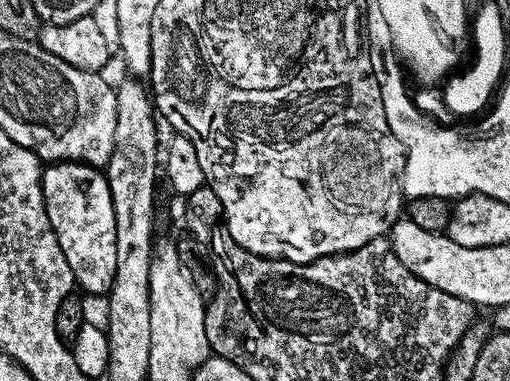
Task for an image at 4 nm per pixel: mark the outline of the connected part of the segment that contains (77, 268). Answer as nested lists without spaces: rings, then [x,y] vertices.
[[[57,162],[44,169],[42,187],[45,212],[57,236],[57,244],[61,244],[61,252],[65,252],[65,260],[69,260],[75,286],[84,295],[110,294],[113,276],[117,272],[117,220],[113,212],[113,196],[109,192],[106,173],[94,166],[87,166],[84,162]]]

